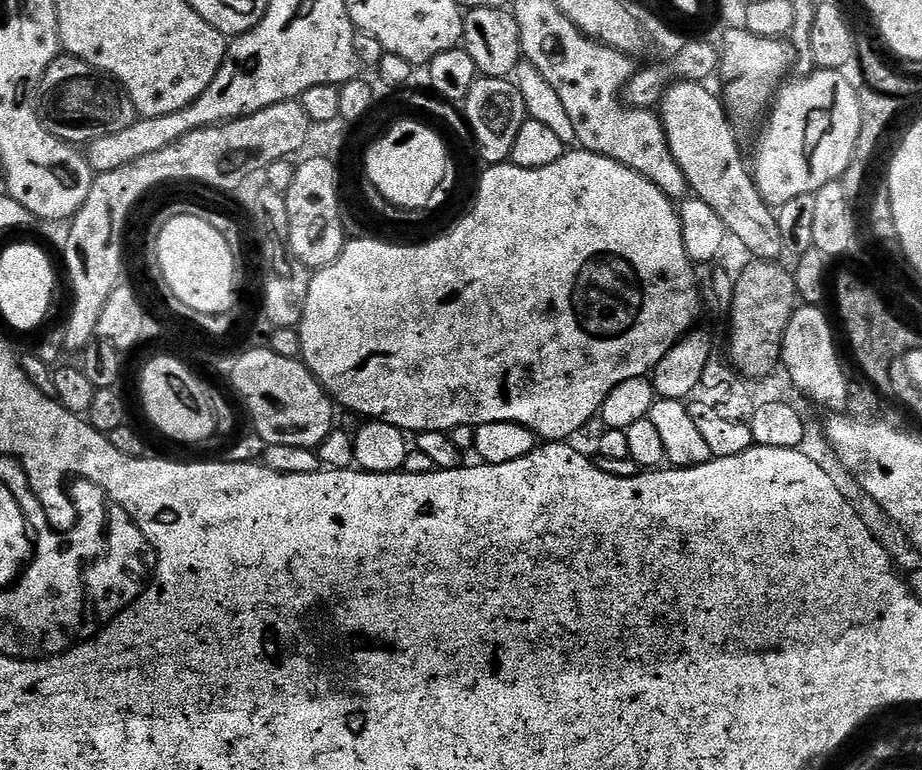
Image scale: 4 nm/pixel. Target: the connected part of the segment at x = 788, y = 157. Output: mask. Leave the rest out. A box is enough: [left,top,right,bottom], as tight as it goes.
[750,70,864,210]

